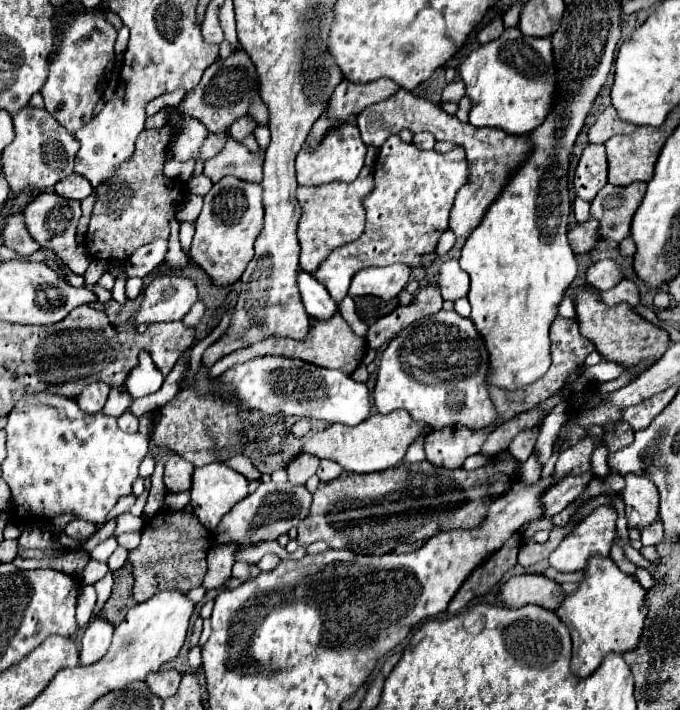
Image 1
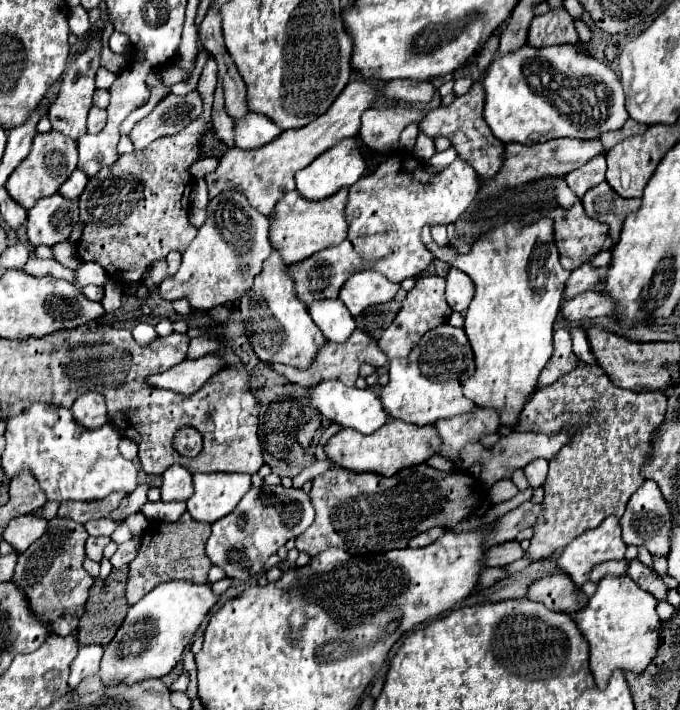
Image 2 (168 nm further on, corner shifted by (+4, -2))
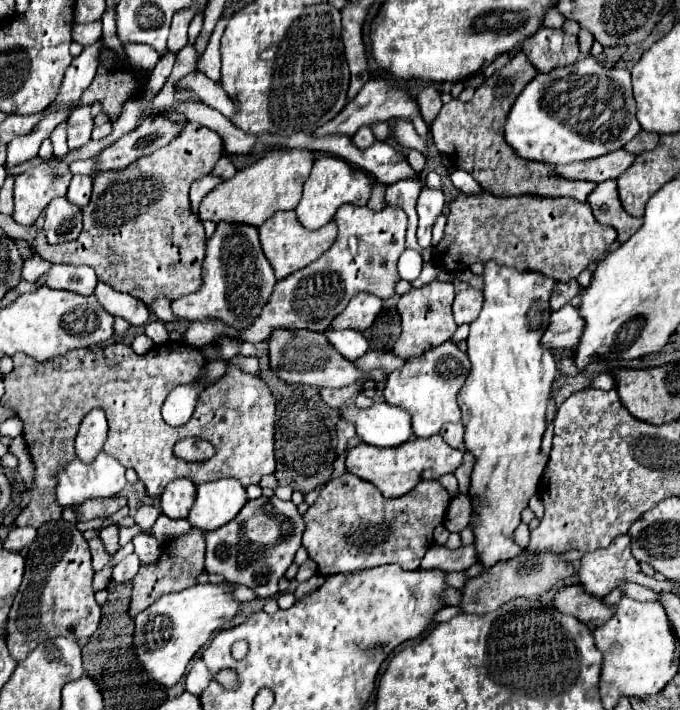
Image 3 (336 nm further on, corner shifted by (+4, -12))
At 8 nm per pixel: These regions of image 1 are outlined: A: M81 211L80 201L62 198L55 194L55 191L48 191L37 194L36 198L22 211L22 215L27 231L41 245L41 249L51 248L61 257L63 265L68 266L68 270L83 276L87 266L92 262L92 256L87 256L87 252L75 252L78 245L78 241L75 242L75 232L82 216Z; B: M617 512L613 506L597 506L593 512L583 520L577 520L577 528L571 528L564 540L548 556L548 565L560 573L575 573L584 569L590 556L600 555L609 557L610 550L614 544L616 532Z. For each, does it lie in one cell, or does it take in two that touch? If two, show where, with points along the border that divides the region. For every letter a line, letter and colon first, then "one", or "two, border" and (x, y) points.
A: one
B: one

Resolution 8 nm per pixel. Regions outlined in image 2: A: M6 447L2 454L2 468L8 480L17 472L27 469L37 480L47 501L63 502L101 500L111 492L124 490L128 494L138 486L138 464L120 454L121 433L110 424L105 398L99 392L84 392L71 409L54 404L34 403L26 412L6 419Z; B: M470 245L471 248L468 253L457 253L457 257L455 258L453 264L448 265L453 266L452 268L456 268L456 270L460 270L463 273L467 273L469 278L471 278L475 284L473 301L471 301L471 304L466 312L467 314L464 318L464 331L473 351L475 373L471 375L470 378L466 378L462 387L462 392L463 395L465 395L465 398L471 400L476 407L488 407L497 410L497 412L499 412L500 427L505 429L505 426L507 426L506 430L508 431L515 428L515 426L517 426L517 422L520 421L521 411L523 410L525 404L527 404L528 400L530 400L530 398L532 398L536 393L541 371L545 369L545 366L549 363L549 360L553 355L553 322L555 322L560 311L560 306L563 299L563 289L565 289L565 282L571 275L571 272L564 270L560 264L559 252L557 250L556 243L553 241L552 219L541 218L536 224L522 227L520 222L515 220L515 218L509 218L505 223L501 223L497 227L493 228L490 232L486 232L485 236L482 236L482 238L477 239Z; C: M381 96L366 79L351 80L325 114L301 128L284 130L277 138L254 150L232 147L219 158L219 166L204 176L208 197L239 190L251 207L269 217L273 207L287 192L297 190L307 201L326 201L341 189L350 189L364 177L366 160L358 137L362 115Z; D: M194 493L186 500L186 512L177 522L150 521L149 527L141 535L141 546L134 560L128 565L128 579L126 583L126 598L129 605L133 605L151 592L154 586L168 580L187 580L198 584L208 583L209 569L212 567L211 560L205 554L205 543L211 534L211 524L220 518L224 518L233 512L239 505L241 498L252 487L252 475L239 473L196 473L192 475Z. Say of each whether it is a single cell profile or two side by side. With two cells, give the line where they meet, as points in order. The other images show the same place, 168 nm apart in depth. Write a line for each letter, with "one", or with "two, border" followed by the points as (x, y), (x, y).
A: two, border (71, 409), (73, 419), (84, 428), (96, 429), (107, 422), (109, 423)
B: one
C: two, border (357, 137), (344, 137), (300, 169), (294, 176), (296, 188)
D: two, border (186, 512), (195, 520), (210, 524)

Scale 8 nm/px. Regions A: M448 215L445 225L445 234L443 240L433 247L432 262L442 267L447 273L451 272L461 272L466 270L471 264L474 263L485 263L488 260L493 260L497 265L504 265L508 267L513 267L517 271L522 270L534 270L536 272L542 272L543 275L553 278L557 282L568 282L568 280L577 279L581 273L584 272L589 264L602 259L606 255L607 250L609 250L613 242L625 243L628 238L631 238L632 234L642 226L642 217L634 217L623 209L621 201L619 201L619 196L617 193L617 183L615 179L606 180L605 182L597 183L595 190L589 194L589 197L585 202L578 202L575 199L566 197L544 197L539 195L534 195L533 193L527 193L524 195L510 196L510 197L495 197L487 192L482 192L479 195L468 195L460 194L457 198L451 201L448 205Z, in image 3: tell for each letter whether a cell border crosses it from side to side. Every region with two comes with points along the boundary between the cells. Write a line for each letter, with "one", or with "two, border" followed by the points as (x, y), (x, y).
A: two, border (587, 201), (592, 216), (599, 223), (609, 225), (616, 232), (616, 239)

